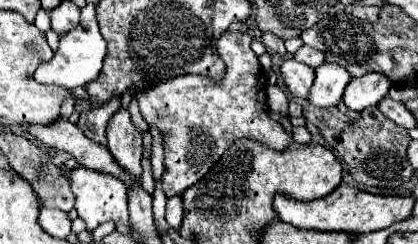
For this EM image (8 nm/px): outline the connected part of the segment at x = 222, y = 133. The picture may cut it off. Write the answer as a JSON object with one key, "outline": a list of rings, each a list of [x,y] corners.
{"outline":[[[227,30],[217,40],[217,54],[225,62],[223,80],[213,82],[207,76],[183,75],[145,88],[145,92],[137,96],[141,116],[163,136],[163,190],[167,198],[179,196],[199,182],[237,138],[261,142],[277,152],[283,152],[293,140],[279,122],[269,118],[269,108],[265,106],[267,96],[263,90],[267,78],[251,50],[251,36]]]}

